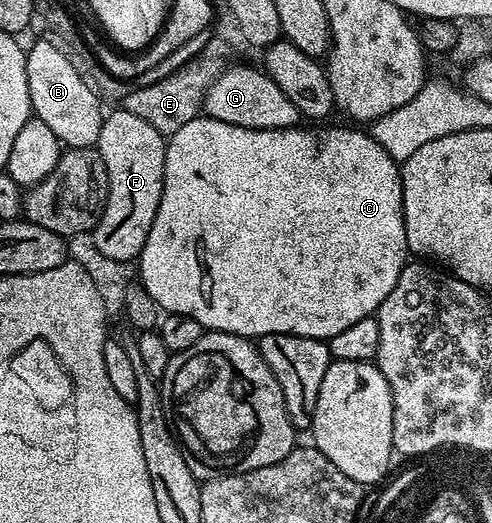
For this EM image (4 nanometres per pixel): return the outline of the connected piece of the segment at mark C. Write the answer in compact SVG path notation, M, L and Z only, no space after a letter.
M198 117L187 121L187 125L183 125L183 129L179 129L173 135L168 136L165 144L165 184L163 185L163 197L159 201L159 209L155 213L155 221L151 225L151 233L147 237L147 241L143 245L139 256L139 264L141 263L139 282L145 287L147 293L154 298L162 312L171 315L182 315L183 317L195 317L195 321L199 321L199 325L205 331L222 331L228 335L241 335L244 339L250 341L260 340L262 335L270 335L271 333L287 333L288 335L298 335L308 339L323 339L327 341L331 337L335 337L335 333L340 333L342 329L355 325L355 321L363 321L364 319L376 316L379 305L383 305L387 293L391 293L391 289L395 289L395 281L399 281L399 273L403 270L411 255L407 245L405 218L403 217L401 169L398 160L392 159L387 153L387 149L383 149L383 145L379 145L379 141L375 141L368 130L358 129L356 126L353 126L354 128L325 127L322 131L316 131L313 127L316 126L298 125L288 127L287 129L247 129L239 125L227 125L227 121L215 121L208 117Z

